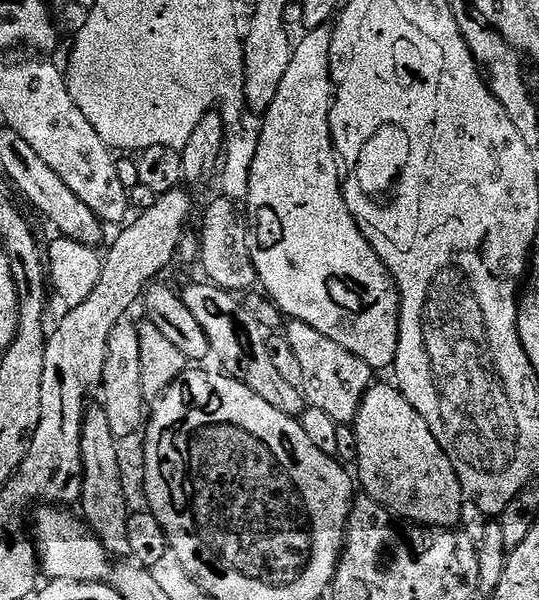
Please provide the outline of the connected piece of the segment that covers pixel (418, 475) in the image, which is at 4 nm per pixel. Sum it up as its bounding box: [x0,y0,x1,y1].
[353,383,465,529]

